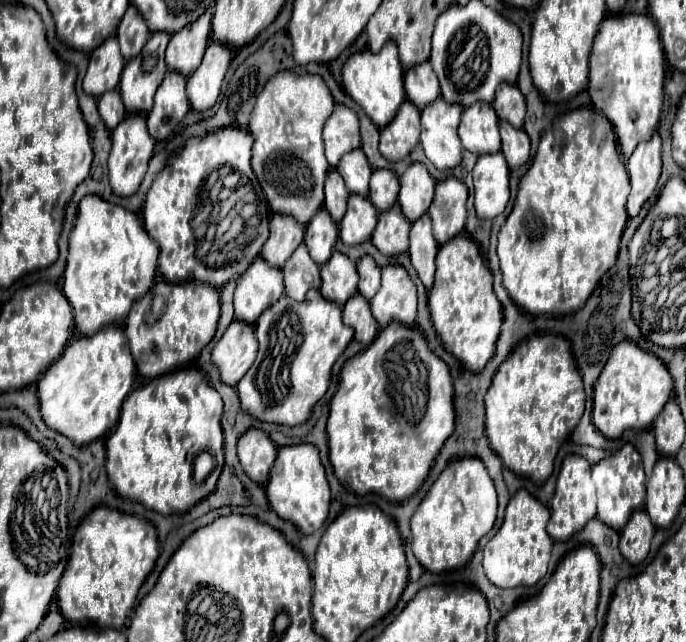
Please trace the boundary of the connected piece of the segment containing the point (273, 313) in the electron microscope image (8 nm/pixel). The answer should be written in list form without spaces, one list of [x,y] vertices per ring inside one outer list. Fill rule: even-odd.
[[[308,290],[302,302],[282,296],[258,320],[256,338],[260,342],[258,358],[236,386],[242,410],[260,422],[286,426],[304,424],[330,386],[334,362],[354,338],[354,330],[342,322],[342,308],[326,302],[318,290]],[[298,326],[302,332],[300,348]]]

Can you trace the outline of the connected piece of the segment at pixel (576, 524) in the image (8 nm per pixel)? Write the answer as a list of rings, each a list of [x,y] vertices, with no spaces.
[[[566,456],[556,480],[556,492],[550,502],[550,522],[548,522],[548,534],[556,542],[570,540],[578,530],[586,526],[588,520],[596,516],[596,492],[590,478],[590,462],[582,456]]]

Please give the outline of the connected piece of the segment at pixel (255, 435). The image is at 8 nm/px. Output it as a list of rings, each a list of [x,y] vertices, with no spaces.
[[[252,428],[238,440],[238,458],[242,462],[242,468],[260,486],[266,486],[276,454],[278,448],[262,430]]]

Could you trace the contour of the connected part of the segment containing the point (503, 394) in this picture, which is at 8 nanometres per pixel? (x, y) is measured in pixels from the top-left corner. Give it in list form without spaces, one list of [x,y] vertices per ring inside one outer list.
[[[532,334],[500,366],[486,394],[486,436],[490,448],[502,458],[508,470],[518,476],[530,478],[536,486],[542,486],[554,470],[554,458],[558,454],[558,448],[580,422],[584,414],[584,402],[586,394],[582,386],[582,376],[574,366],[570,342],[566,342],[566,338],[562,336]]]

